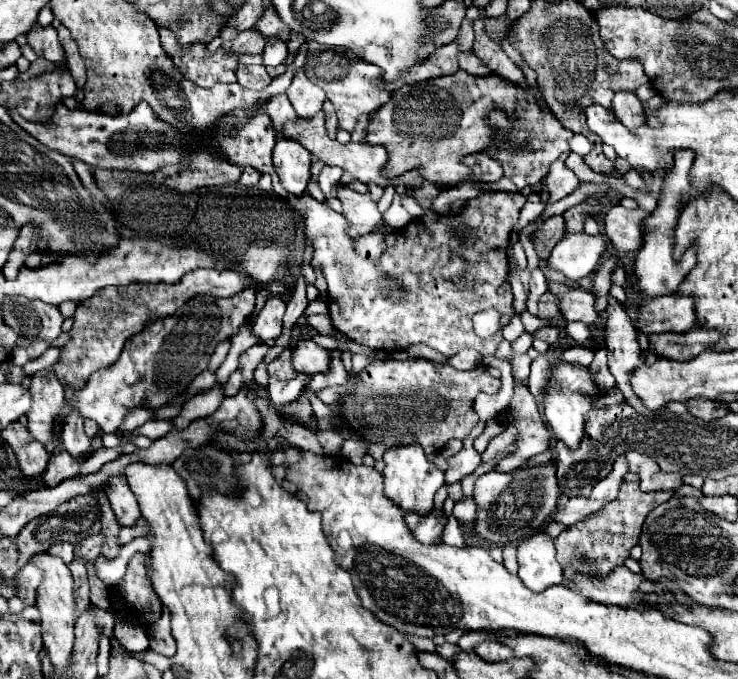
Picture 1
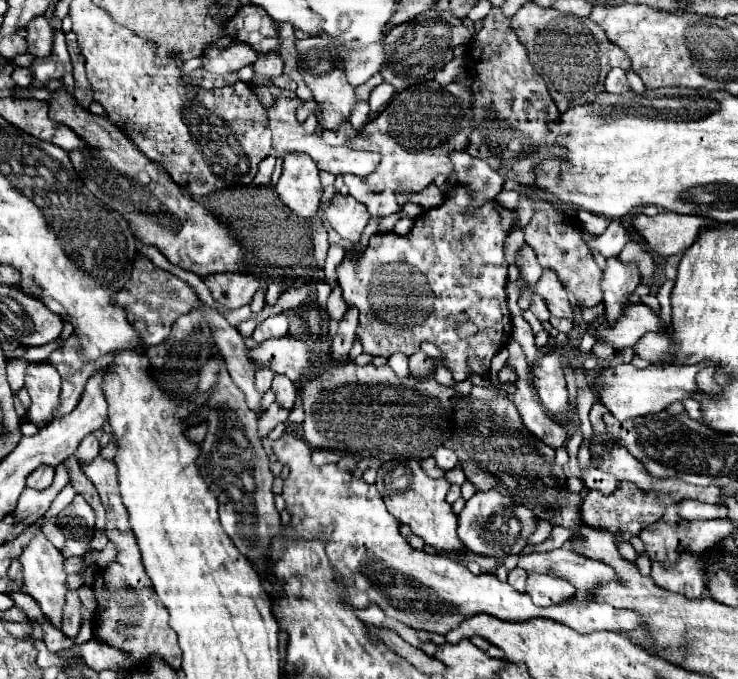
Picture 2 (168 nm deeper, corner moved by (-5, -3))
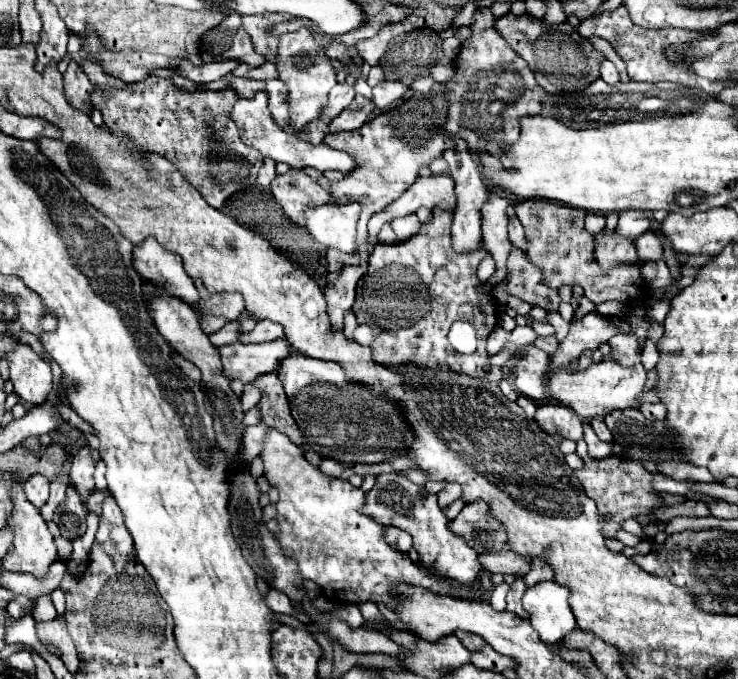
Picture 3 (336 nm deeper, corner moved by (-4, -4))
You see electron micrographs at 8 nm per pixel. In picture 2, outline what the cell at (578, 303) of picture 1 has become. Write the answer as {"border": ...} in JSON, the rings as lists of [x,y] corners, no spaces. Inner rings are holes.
{"border":[[[546,268],[536,284],[528,284],[528,290],[538,294],[542,300],[546,300],[546,306],[552,316],[558,316],[558,318],[574,318],[576,316],[574,310],[570,308],[566,290],[562,288],[562,282],[558,280],[554,270]]]}

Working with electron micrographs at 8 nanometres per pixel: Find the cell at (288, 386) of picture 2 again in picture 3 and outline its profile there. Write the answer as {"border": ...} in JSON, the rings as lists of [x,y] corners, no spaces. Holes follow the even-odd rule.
{"border":[[[261,375],[261,379],[255,379],[255,385],[261,389],[263,397],[259,401],[261,405],[261,419],[285,433],[293,443],[301,445],[303,443],[303,435],[299,433],[299,427],[295,423],[295,419],[291,417],[291,409],[289,409],[289,401],[287,401],[287,395],[283,391],[283,385],[279,381],[277,375]]]}

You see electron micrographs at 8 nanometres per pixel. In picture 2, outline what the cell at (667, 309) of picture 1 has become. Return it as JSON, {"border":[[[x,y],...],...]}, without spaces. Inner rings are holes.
{"border":[[[630,304],[624,306],[624,312],[616,322],[608,322],[604,316],[596,318],[592,326],[586,328],[588,334],[592,334],[596,340],[602,340],[604,344],[612,346],[614,350],[620,350],[624,346],[634,346],[638,338],[646,332],[660,332],[662,322],[660,316],[652,312],[646,304]]]}

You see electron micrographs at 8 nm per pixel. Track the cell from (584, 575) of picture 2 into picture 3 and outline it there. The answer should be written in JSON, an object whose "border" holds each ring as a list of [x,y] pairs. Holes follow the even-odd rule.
{"border":[[[499,551],[499,553],[483,553],[479,557],[481,565],[489,573],[511,573],[511,575],[527,575],[531,571],[531,563],[513,553],[513,551]]]}

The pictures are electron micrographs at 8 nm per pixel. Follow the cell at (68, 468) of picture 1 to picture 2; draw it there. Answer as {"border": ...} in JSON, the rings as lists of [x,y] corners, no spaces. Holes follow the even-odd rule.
{"border":[[[60,464],[56,468],[56,476],[54,476],[54,482],[50,488],[38,492],[38,490],[32,490],[32,488],[26,488],[22,494],[20,494],[20,500],[18,500],[18,506],[14,510],[14,524],[24,530],[28,526],[32,526],[36,520],[40,520],[52,500],[58,496],[58,492],[68,484],[68,472],[66,472],[66,466]]]}

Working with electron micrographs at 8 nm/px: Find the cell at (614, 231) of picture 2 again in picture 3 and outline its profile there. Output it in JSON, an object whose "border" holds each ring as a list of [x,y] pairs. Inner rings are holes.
{"border":[[[623,211],[619,213],[619,223],[615,227],[615,235],[637,239],[651,227],[651,219],[643,211]]]}

